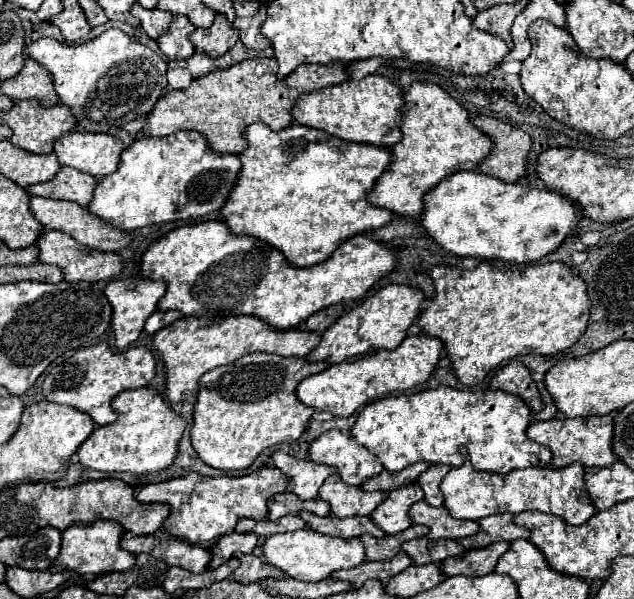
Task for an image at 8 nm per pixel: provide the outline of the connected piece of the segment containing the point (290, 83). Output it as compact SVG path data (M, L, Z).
M248 59L230 69L218 69L208 75L202 75L202 77L194 79L188 89L166 91L162 95L162 99L158 99L158 103L154 105L154 111L150 111L146 115L146 125L144 125L142 133L144 133L144 137L166 137L166 135L176 133L178 129L180 131L198 131L200 135L206 137L208 147L214 153L238 153L246 147L244 127L248 127L256 121L262 121L272 131L284 129L292 123L290 109L302 93L320 91L320 89L332 87L332 85L338 85L346 79L348 79L348 73L342 63L332 63L330 67L298 67L298 71L290 73L286 79L278 79L276 77L276 59Z

